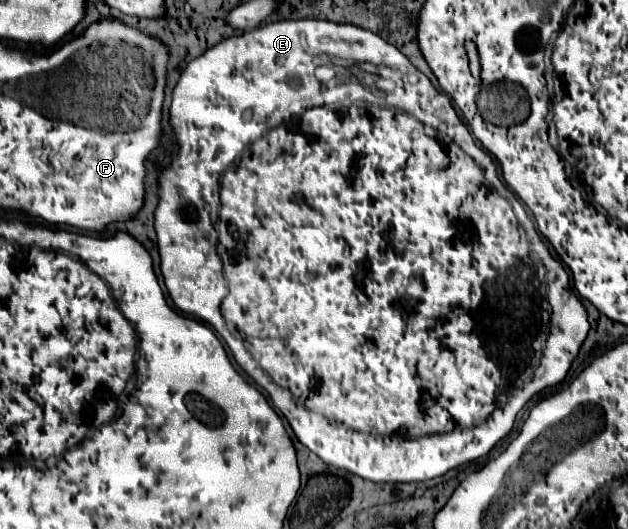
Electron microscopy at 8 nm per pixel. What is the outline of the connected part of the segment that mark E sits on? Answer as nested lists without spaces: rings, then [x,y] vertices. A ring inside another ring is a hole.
[[[315,19],[270,22],[259,26],[259,29],[229,37],[219,45],[207,49],[201,57],[193,59],[181,73],[181,79],[173,89],[173,101],[169,113],[171,113],[171,127],[175,129],[177,135],[177,149],[161,167],[159,175],[161,199],[155,211],[157,243],[161,243],[159,251],[161,271],[169,295],[175,307],[209,323],[225,339],[241,369],[271,395],[273,405],[285,415],[295,437],[325,465],[345,469],[373,483],[419,483],[441,477],[449,469],[455,469],[463,463],[487,455],[495,447],[495,443],[511,431],[515,415],[535,393],[543,391],[545,387],[557,385],[565,379],[573,359],[579,353],[581,343],[589,333],[585,305],[581,303],[579,295],[571,289],[565,267],[549,253],[547,245],[535,227],[534,220],[517,196],[498,177],[497,167],[491,155],[483,151],[477,145],[477,141],[473,141],[473,135],[459,119],[449,97],[437,91],[435,85],[429,81],[429,77],[423,75],[417,67],[413,67],[411,61],[395,45],[355,25],[341,25]],[[325,57],[327,63],[333,59],[343,59],[351,63],[351,67],[357,65],[353,61],[361,61],[363,63],[361,69],[375,73],[379,77],[379,81],[375,81],[375,91],[367,91],[369,99],[367,97],[363,99],[373,105],[363,105],[363,101],[347,101],[347,107],[343,101],[335,101],[335,105],[329,105],[331,97],[327,85],[315,79],[315,67]],[[219,175],[221,175],[221,213],[219,213]],[[463,225],[471,225],[475,233],[463,237]],[[223,265],[227,265],[225,267],[227,283],[223,279]],[[547,303],[551,309],[549,329],[547,325],[543,325],[543,321],[547,321],[547,311],[545,311]],[[231,333],[237,333],[243,341],[235,339]],[[537,351],[541,353],[539,365],[537,365]]]

